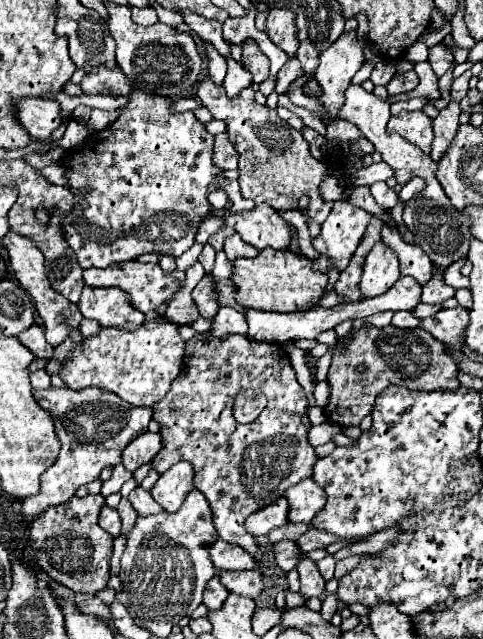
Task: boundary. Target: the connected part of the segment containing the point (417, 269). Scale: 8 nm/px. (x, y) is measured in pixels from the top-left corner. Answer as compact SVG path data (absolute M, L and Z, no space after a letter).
M382 228L382 242L390 248L394 248L398 260L400 260L400 272L406 276L412 276L420 286L424 286L432 278L432 262L428 254L420 246L406 244L398 230Z

